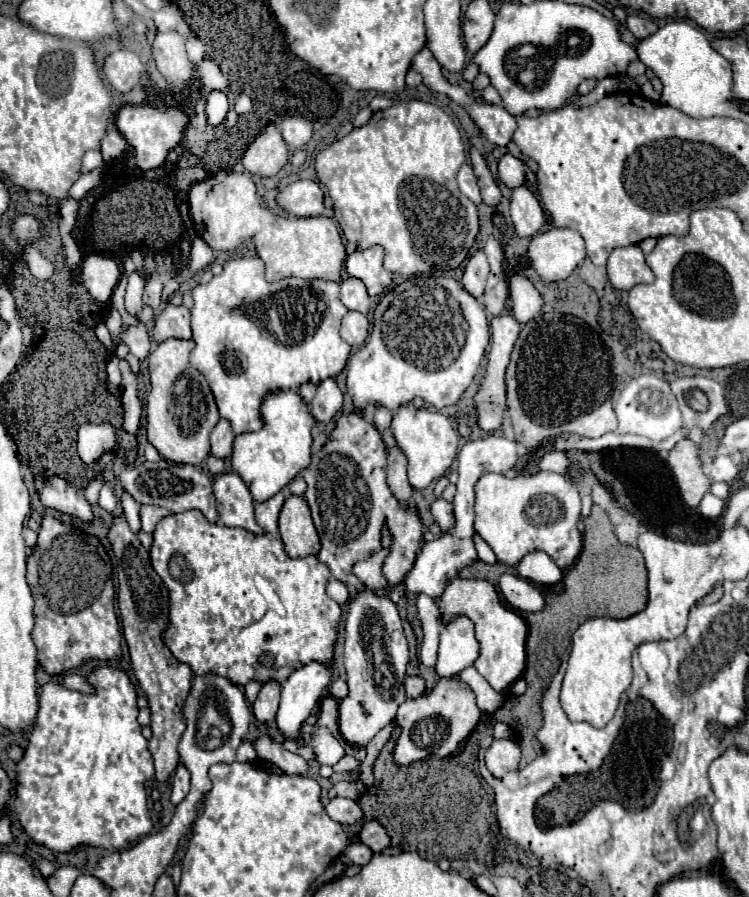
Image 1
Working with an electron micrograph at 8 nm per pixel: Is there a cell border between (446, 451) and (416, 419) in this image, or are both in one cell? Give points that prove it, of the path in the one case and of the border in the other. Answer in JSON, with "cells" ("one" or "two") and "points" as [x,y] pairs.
{"cells":"one","points":[[428,437]]}

